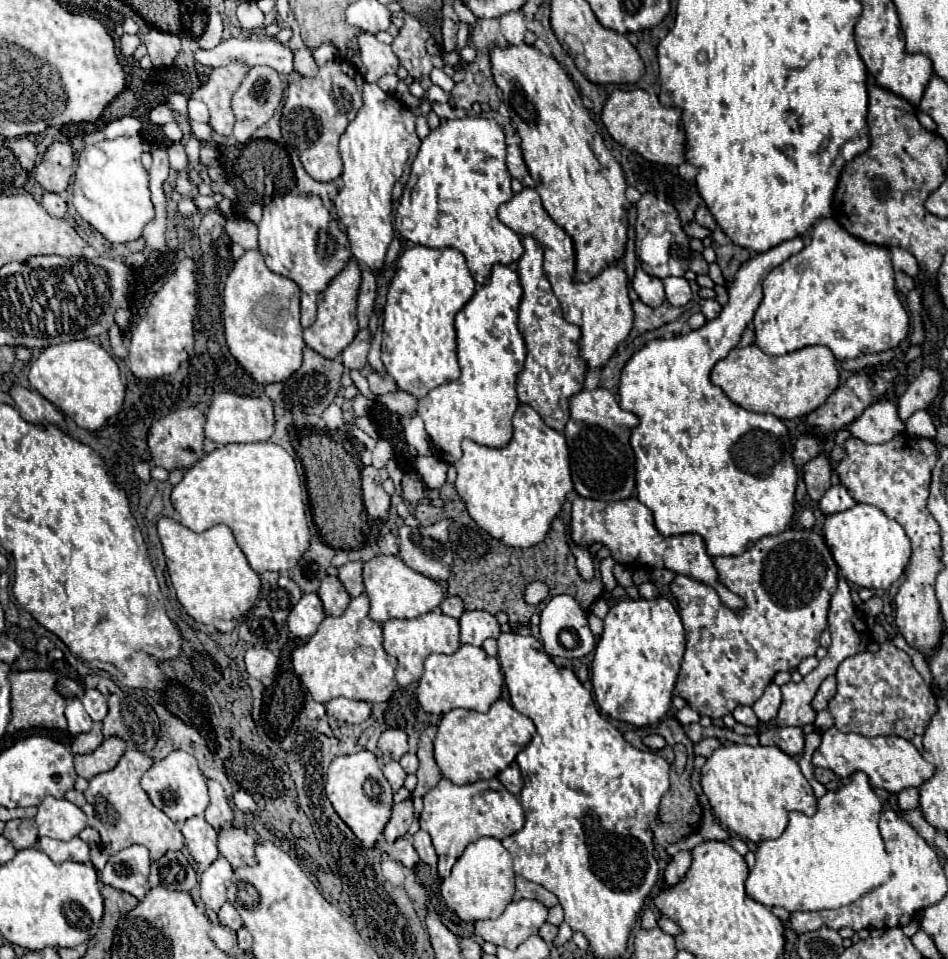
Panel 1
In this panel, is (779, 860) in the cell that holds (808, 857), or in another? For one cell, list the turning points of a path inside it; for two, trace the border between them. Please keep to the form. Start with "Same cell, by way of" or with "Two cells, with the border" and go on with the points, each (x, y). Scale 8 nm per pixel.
Same cell, by way of (792, 854)

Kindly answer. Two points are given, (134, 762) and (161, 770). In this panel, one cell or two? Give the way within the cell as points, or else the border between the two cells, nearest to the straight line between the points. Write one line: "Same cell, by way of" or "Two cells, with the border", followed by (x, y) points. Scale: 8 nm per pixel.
Two cells, with the border (153, 760), (153, 765), (141, 778), (140, 785), (148, 794), (150, 801), (160, 811), (166, 813), (174, 823), (180, 825)

